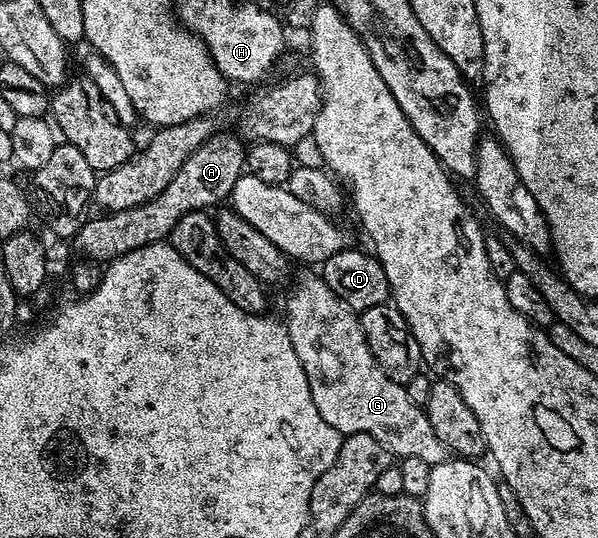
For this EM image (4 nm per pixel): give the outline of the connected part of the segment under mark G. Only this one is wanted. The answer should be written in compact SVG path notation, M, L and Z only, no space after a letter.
M308 268L301 270L304 271L297 276L296 283L295 278L291 283L286 325L293 355L302 360L308 377L318 416L341 436L374 436L397 459L419 456L432 467L447 462L450 452L434 436L425 407L410 400L405 383L390 380L376 366L357 311L348 307L319 273L311 274Z

